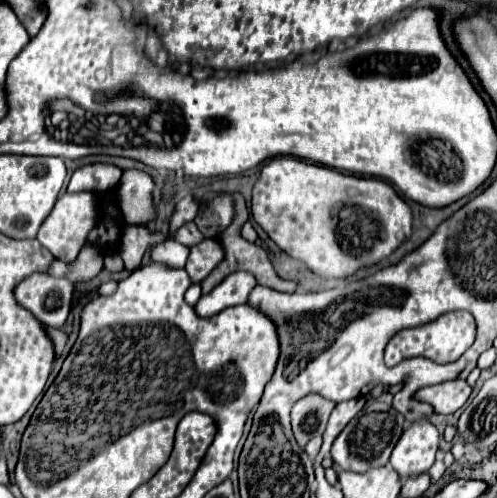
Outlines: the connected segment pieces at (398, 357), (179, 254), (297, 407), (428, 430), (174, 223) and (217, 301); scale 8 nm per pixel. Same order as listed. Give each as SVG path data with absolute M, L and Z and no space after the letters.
M453 311L453 313L441 315L441 319L425 327L399 331L397 337L391 339L385 349L385 365L397 365L409 357L427 357L435 363L453 363L473 345L475 333L477 333L477 323L469 311Z
M169 241L169 243L163 243L159 247L153 247L149 261L152 264L161 262L170 268L184 268L189 252L189 247L175 243L175 241Z
M307 395L293 405L291 425L293 425L293 435L301 449L307 445L309 439L323 435L333 407L335 407L333 401L321 399L319 395Z
M431 421L413 423L403 431L397 447L393 449L389 465L401 475L401 479L423 475L435 463L437 449L439 433L435 425Z
M183 199L181 203L177 203L175 213L173 213L173 217L171 217L171 231L175 231L175 229L179 229L181 225L193 221L193 219L197 217L198 211L199 203L197 201L196 205L194 199Z
M235 271L227 275L210 293L202 295L194 309L201 317L211 317L227 307L243 305L247 303L255 285L257 281L249 271Z

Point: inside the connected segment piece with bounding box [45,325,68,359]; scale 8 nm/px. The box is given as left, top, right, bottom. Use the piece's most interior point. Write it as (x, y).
(59, 338)

